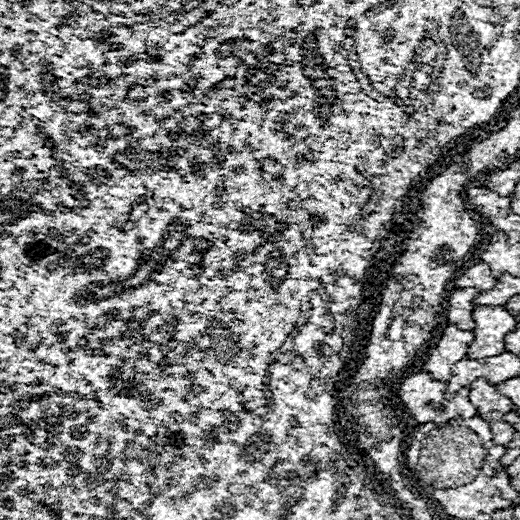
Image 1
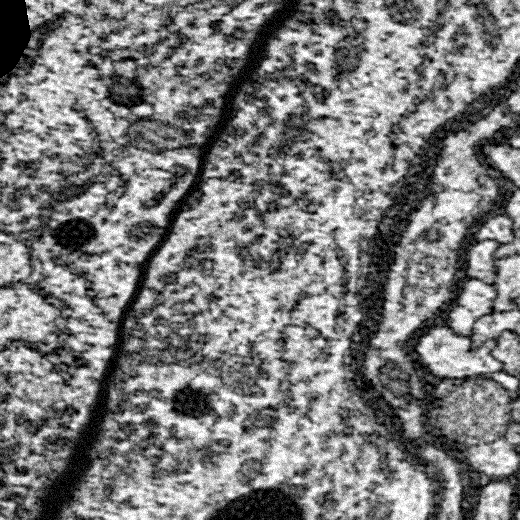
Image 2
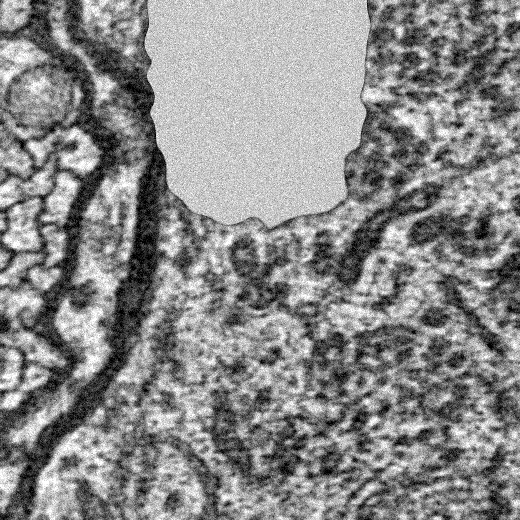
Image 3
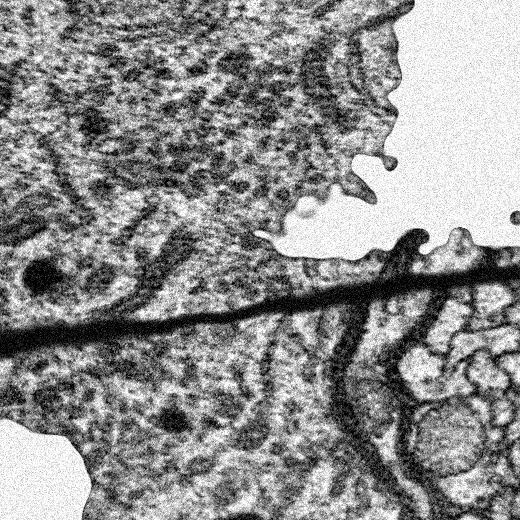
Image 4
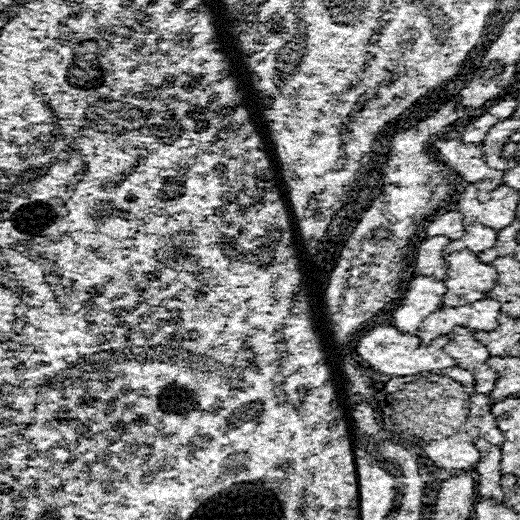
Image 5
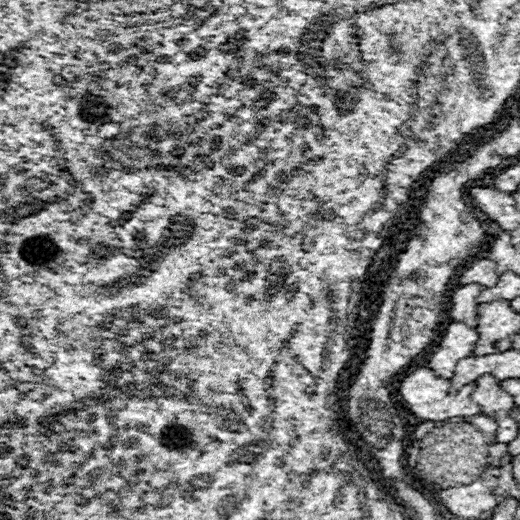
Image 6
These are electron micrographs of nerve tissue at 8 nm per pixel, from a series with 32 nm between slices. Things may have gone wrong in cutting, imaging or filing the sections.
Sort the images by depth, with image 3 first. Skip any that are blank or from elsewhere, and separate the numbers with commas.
3, 1, 4, 6, 2, 5

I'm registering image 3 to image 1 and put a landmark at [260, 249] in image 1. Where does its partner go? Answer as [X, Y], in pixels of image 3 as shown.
[262, 271]

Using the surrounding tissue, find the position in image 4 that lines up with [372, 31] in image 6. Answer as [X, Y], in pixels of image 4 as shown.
[374, 46]

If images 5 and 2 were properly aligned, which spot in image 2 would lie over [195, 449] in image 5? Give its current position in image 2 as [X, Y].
[211, 454]

